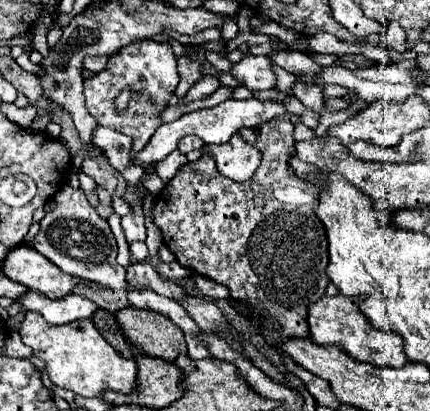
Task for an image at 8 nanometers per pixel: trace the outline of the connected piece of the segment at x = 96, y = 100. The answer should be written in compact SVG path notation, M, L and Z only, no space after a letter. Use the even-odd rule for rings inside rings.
M153 39L139 41L139 43L133 43L133 45L127 45L127 49L121 49L115 57L111 57L107 67L101 73L97 73L91 79L85 79L87 109L97 119L99 125L113 127L113 129L133 137L131 155L135 155L137 151L141 151L147 145L147 141L151 139L155 129L161 125L159 111L173 97L173 91L175 91L177 83L179 83L177 59L173 55L171 45L169 43L159 43L159 41L153 41ZM123 87L131 87L133 93L141 91L141 95L139 95L139 99L135 99L137 95L133 95L125 113L115 113L113 99Z

